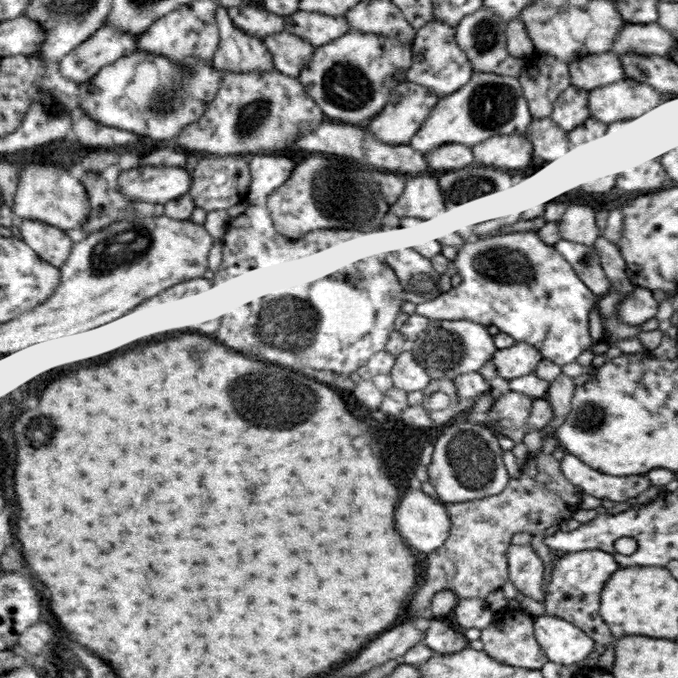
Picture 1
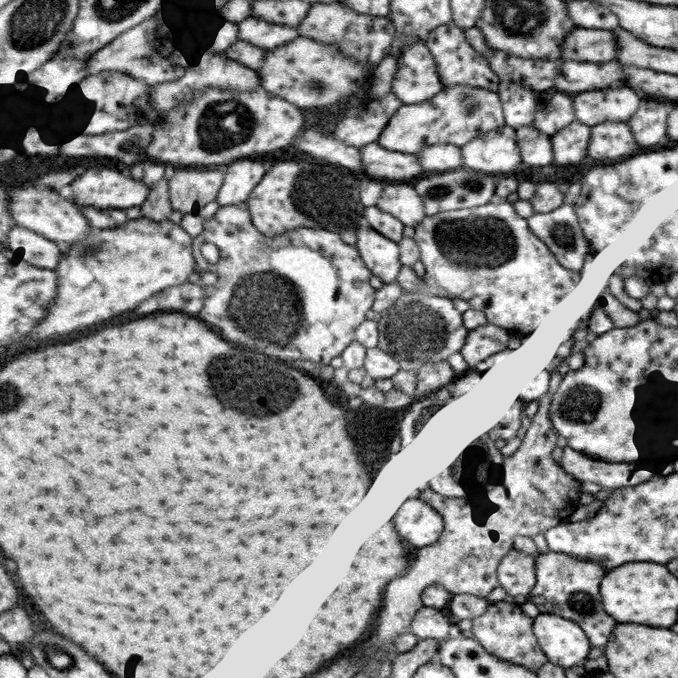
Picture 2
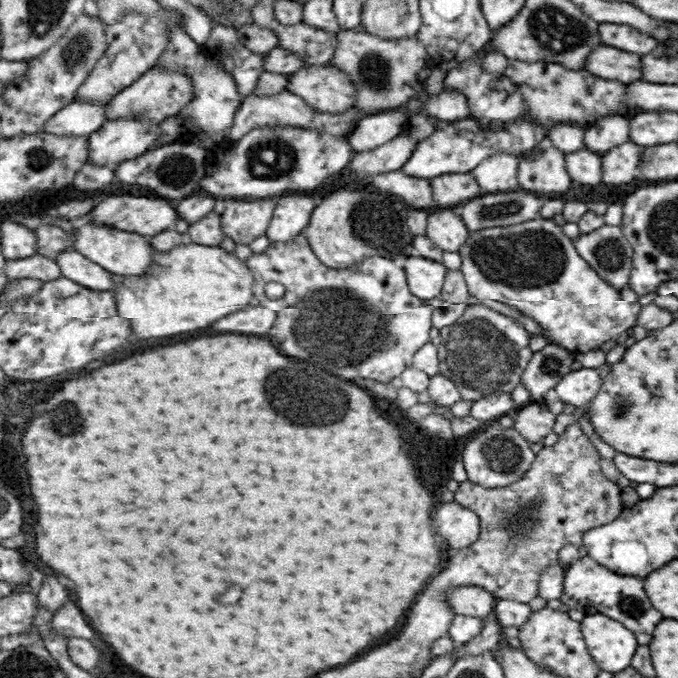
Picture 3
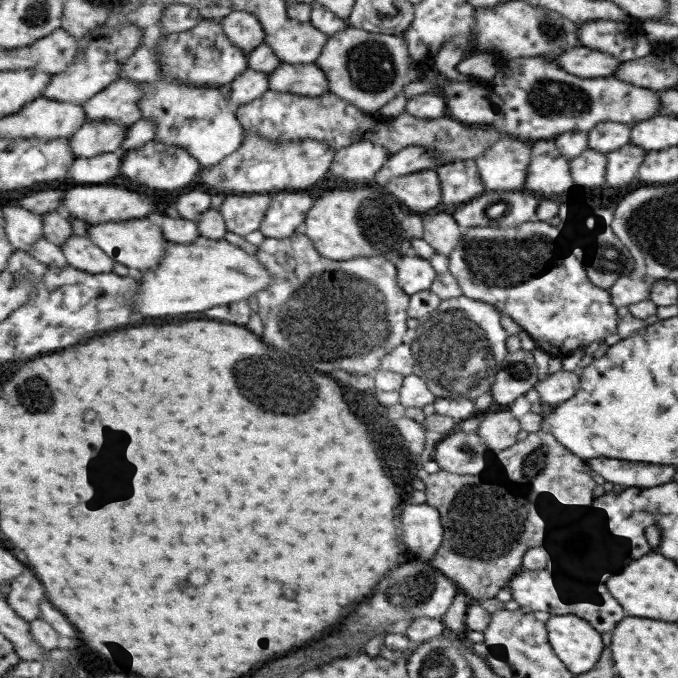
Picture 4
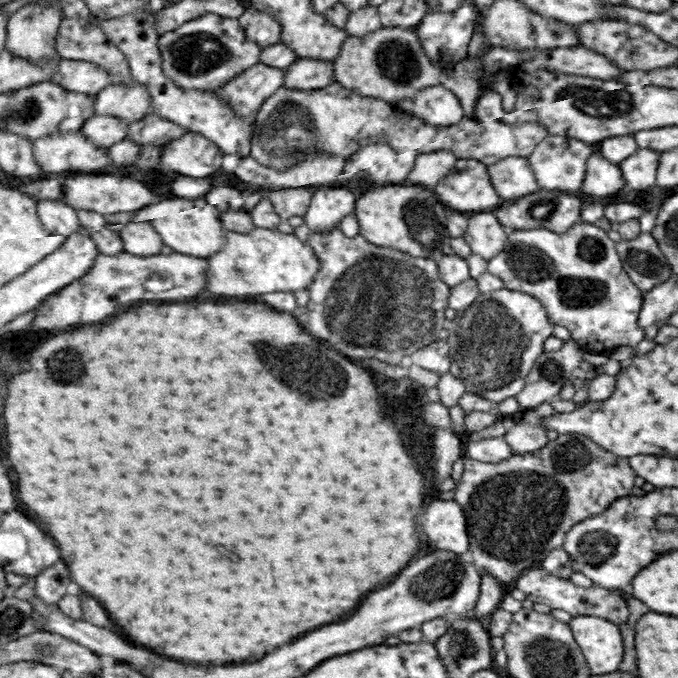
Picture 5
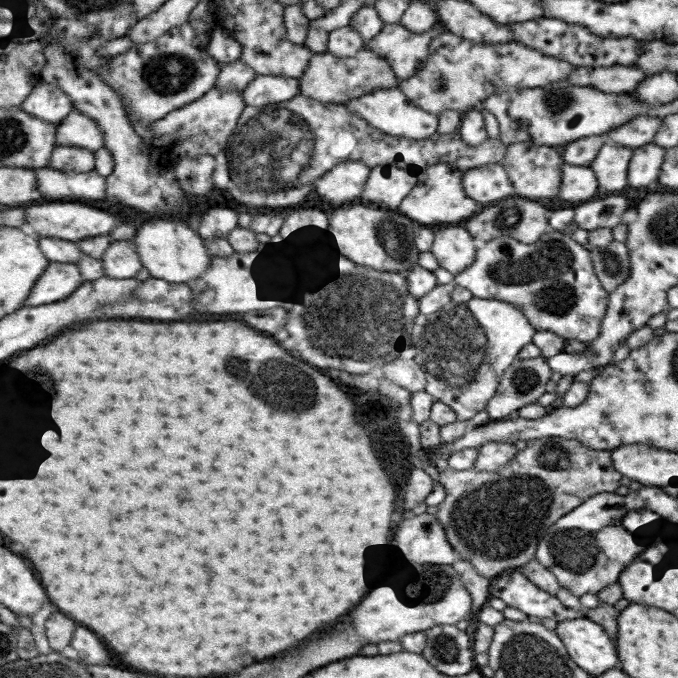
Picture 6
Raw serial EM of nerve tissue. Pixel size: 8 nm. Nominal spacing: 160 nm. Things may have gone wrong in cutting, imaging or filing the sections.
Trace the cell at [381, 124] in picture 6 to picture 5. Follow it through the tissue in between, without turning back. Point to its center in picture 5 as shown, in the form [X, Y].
[438, 106]

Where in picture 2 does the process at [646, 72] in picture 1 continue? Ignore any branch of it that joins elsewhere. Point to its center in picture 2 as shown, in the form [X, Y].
[653, 84]

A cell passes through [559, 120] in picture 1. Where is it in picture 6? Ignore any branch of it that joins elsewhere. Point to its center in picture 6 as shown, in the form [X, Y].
[639, 132]

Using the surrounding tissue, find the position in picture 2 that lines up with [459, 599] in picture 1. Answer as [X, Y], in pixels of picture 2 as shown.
[451, 587]

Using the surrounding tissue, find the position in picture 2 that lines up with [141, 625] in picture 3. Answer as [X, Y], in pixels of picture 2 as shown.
[79, 602]

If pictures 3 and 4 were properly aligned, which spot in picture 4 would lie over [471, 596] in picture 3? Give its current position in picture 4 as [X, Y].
[433, 591]

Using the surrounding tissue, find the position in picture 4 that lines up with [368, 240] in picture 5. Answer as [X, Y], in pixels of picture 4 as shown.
[332, 252]

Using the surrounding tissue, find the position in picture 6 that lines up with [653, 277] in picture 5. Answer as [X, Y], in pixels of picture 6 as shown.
[618, 276]

